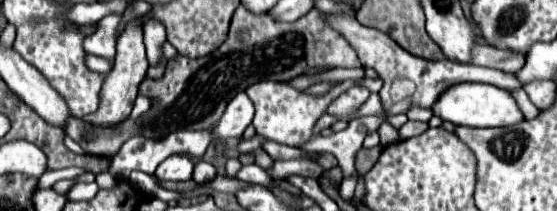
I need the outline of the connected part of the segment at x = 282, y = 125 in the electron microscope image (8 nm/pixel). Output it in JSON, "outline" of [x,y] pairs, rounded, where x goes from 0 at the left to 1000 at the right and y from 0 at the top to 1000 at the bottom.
{"outline":[[[467,384],[456,393],[452,412],[442,422],[442,450],[452,469],[460,498],[460,545],[456,545],[456,602],[463,640],[474,640],[478,659],[488,659],[496,678],[510,687],[542,687],[560,649],[564,583],[571,573],[575,545],[582,545],[585,507],[592,498],[596,469],[603,469],[614,431],[628,422],[636,384],[614,384],[607,393],[589,450],[582,460],[557,460],[546,431],[524,422],[517,393],[499,393],[499,384]]]}

